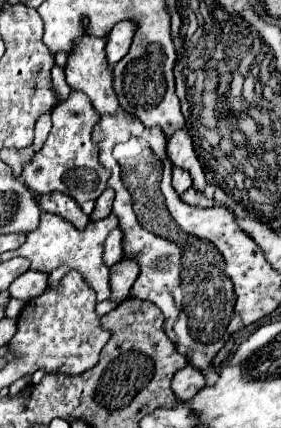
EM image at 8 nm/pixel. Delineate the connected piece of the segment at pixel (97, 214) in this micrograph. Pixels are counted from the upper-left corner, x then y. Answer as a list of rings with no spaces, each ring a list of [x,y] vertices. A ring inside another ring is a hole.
[[[106,189],[98,199],[96,199],[96,209],[92,211],[90,219],[102,219],[112,213],[112,201],[114,201],[114,191]]]

